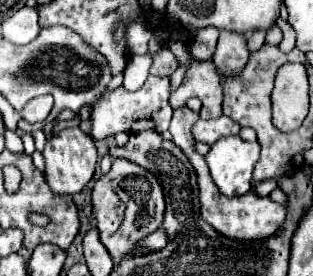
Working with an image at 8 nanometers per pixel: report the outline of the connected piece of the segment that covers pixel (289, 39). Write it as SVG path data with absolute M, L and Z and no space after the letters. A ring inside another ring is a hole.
M278 20L278 28L280 28L282 34L284 34L284 38L282 38L282 42L278 44L278 48L284 50L284 52L292 50L292 48L296 46L296 32L294 32L292 26L288 26L284 20Z

